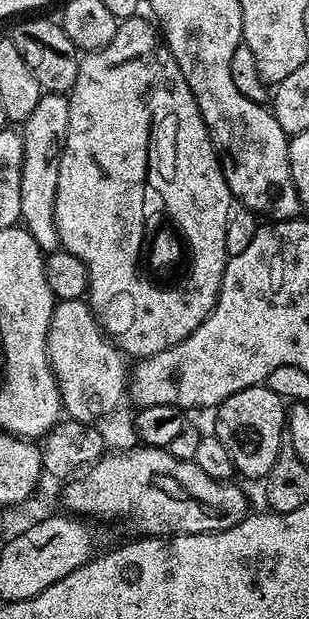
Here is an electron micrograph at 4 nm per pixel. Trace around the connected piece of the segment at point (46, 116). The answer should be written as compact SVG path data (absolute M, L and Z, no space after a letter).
M47 92L41 93L38 104L34 104L34 110L22 123L24 159L20 172L20 222L45 252L60 246L60 237L54 224L54 196L58 190L60 152L64 148L69 124L70 104L67 97Z

